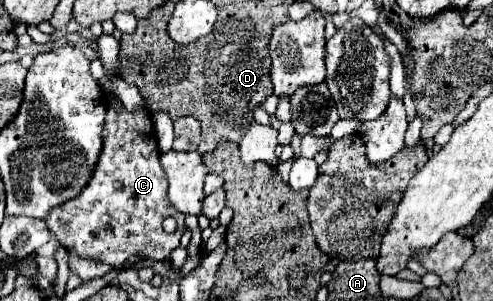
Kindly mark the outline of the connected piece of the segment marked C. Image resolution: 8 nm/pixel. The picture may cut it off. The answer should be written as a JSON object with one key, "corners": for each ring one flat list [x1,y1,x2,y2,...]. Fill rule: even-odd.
{"corners":[[111,99,101,137,103,149,89,183,77,197,49,211,45,219,49,231,69,253,111,267,123,267,135,255,153,261,167,259,179,247,185,215,171,209,167,201,167,177,159,163,159,145,153,139,149,113,143,107,127,111,117,99],[165,217,177,221,175,233,163,231,161,223]]}

